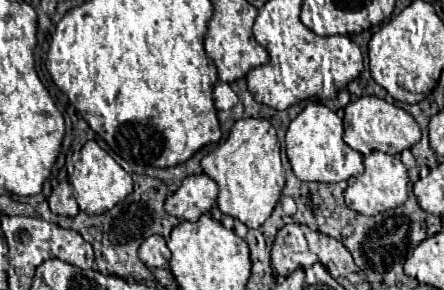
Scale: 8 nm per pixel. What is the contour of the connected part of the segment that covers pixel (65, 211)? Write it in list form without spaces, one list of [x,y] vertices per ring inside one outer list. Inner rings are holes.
[[[68,181],[60,183],[52,191],[52,195],[48,197],[48,203],[50,203],[52,213],[56,213],[56,215],[68,215],[68,217],[72,217],[72,215],[76,215],[80,211],[78,205],[76,205],[76,199],[72,197],[72,187],[70,187]]]

